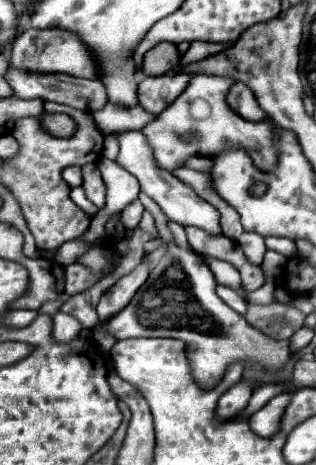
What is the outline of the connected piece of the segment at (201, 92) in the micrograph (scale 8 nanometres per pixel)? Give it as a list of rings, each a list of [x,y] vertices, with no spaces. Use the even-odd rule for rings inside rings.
[[[192,73],[190,85],[184,89],[184,93],[142,129],[160,167],[174,171],[180,169],[190,157],[216,157],[224,149],[244,149],[252,163],[264,173],[276,167],[278,151],[274,121],[264,119],[262,123],[250,123],[234,113],[226,103],[226,95],[232,85],[234,79],[230,77]]]

